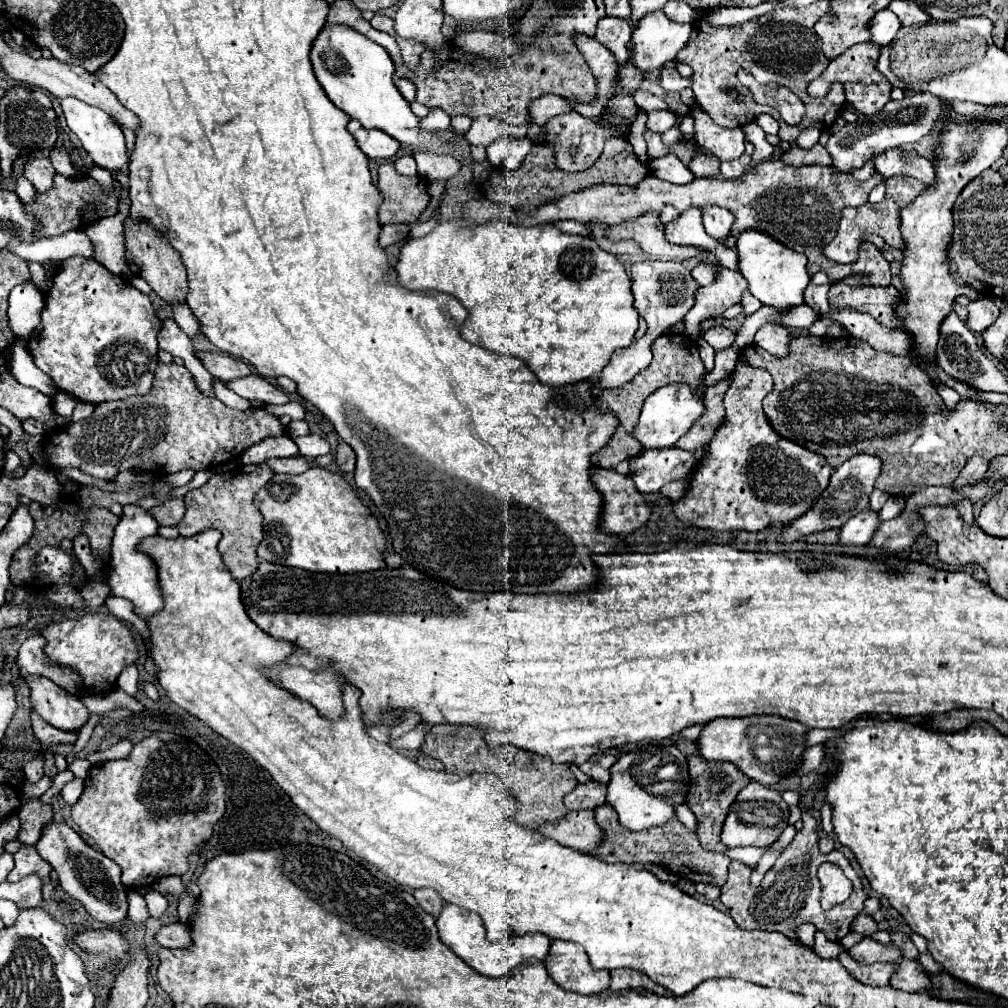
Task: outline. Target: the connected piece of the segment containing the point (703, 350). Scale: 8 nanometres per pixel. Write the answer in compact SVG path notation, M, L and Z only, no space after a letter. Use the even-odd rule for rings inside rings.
M698 340L698 348L700 348L700 358L702 358L704 366L712 370L712 366L714 366L714 350L712 350L712 346L706 344L706 340Z

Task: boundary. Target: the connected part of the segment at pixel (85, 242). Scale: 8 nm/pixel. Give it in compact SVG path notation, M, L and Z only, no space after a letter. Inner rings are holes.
M70 230L56 238L36 240L36 244L28 242L12 242L12 252L28 262L44 262L44 260L66 260L70 256L92 256L94 248L88 236L82 230Z

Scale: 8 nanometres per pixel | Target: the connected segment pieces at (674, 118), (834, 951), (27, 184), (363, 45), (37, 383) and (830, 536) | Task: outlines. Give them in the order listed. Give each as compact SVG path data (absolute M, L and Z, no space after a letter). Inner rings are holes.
M654 110L648 114L648 126L652 132L666 132L672 126L678 126L680 116L672 110Z
M820 930L816 932L816 940L814 940L814 951L822 958L836 958L840 952L844 950L844 946L840 942L830 942Z
M18 178L16 180L16 194L18 194L18 198L24 202L24 204L32 204L32 202L36 202L36 188L34 188L34 184L30 182L30 180L26 180L26 178Z
M326 26L314 40L310 60L316 78L332 104L350 118L356 118L364 128L378 128L398 140L402 146L412 146L416 150L428 152L442 144L436 132L420 126L420 118L410 110L410 104L394 86L394 62L376 42L348 26Z
M16 340L12 344L12 348L8 350L8 364L10 364L12 374L16 376L16 380L20 380L20 384L32 386L32 388L40 390L42 394L54 398L56 386L52 384L48 374L44 374L40 368L36 368L32 354L28 352L26 346L28 346L26 340Z
M832 528L828 532L816 532L816 534L812 534L810 538L804 538L804 540L806 542L820 542L820 544L836 544L840 540L838 534L840 534L840 530Z

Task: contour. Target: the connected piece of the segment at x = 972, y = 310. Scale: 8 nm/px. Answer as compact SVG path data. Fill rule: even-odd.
M978 300L978 302L970 302L968 304L968 320L966 326L974 332L984 332L988 326L992 326L992 322L996 322L998 316L998 308L990 302L990 300Z

